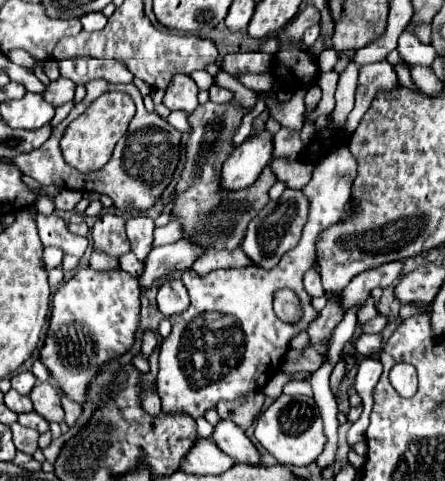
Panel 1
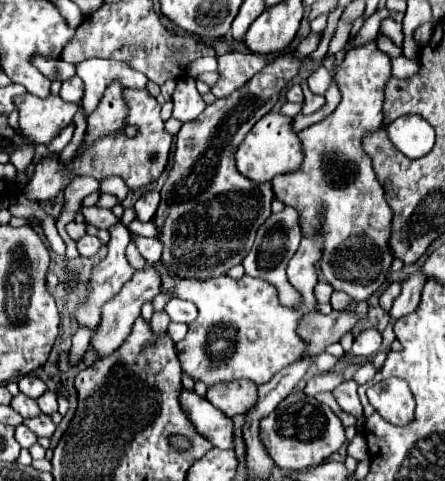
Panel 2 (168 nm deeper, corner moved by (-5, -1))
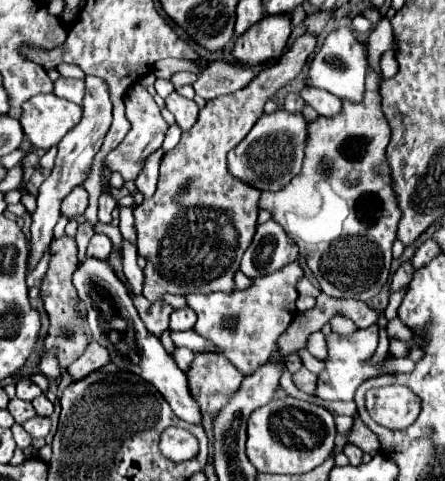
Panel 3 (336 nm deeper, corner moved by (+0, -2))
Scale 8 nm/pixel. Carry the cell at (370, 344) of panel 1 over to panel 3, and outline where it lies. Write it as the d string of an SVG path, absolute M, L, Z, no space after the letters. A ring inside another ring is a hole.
M371 325L369 329L357 329L353 335L327 335L327 351L329 357L325 359L325 371L317 379L315 395L323 401L351 401L357 387L373 377L381 375L381 365L367 365L367 361L375 355L377 349L377 331L379 325Z

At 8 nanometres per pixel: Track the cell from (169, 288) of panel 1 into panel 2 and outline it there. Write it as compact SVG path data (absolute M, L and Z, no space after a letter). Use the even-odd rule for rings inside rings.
M172 298L166 306L164 306L166 314L170 316L172 322L182 322L182 324L190 324L196 316L198 316L198 310L192 302L186 302L186 300L180 300L180 298Z

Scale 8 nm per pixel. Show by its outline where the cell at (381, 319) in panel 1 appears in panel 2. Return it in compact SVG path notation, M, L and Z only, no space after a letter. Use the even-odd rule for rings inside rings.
M414 272L404 284L402 284L402 292L400 296L394 300L392 304L392 310L390 310L390 318L398 320L398 318L404 318L408 314L414 312L414 308L418 306L420 302L420 292L422 292L422 286L424 286L426 278L422 272Z

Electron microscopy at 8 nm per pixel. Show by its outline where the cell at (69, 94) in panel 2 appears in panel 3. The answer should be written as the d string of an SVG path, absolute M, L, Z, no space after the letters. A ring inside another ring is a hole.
M61 77L59 81L55 81L55 91L53 93L61 99L67 99L67 101L73 101L73 103L81 105L83 95L85 95L85 83L77 81L77 79Z

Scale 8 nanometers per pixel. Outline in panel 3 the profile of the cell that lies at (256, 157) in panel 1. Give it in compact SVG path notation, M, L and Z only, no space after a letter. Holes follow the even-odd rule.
M277 109L275 113L263 113L249 135L227 153L229 173L243 183L259 191L279 191L295 175L299 175L305 157L305 139L307 139L307 121L299 113L287 109Z

